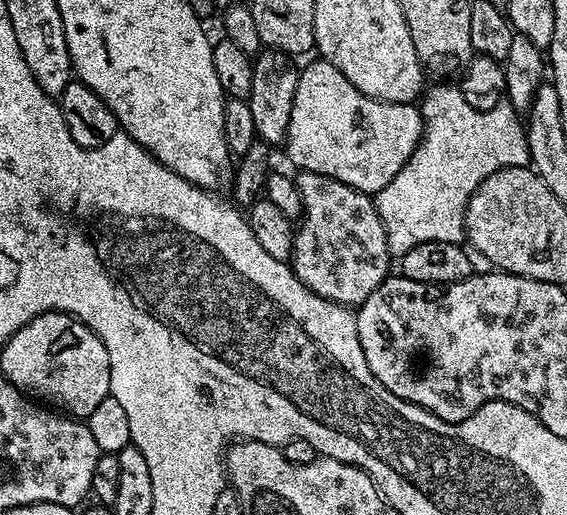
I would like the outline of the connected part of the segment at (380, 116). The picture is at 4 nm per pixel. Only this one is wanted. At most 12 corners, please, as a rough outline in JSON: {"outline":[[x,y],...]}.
{"outline":[[300,69],[283,151],[294,169],[376,194],[425,123],[416,103]]}

